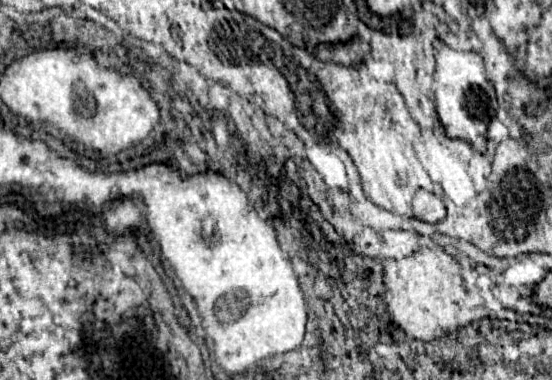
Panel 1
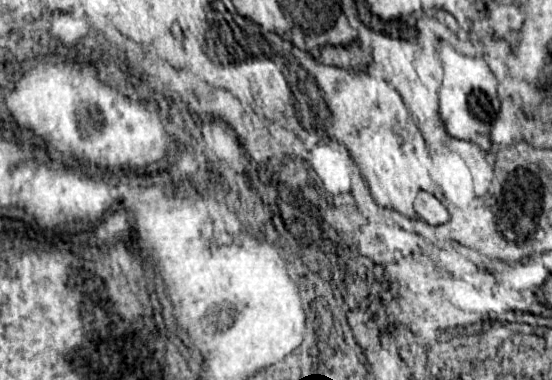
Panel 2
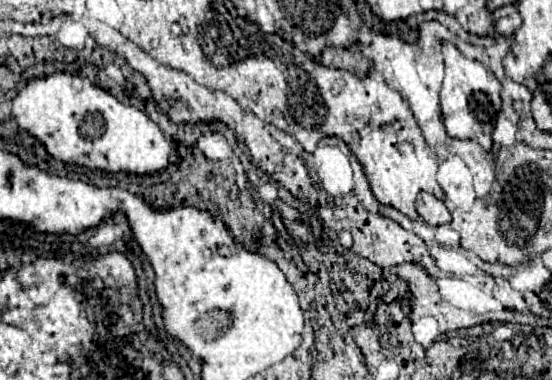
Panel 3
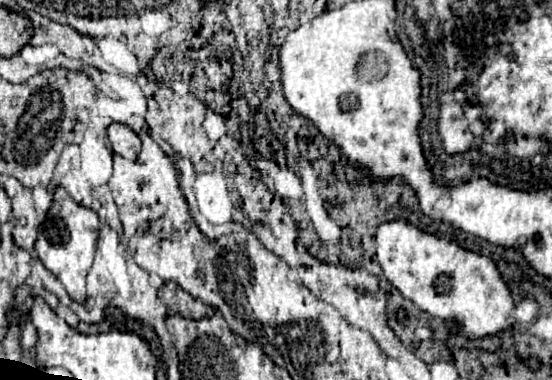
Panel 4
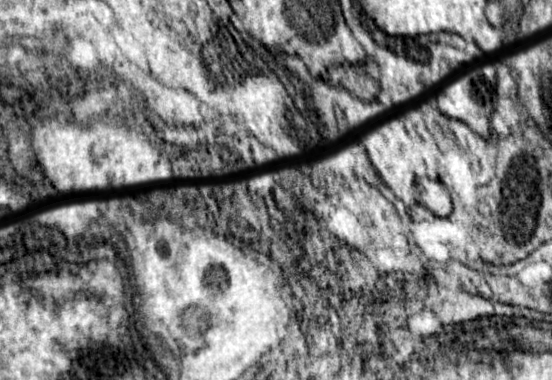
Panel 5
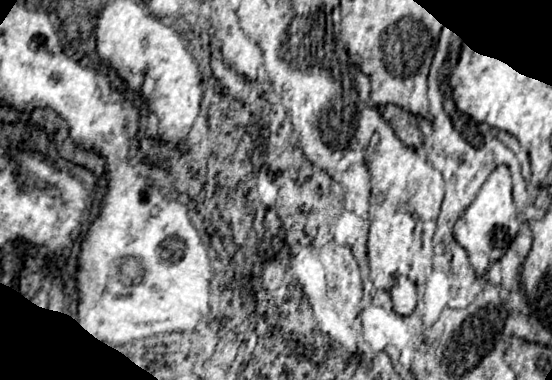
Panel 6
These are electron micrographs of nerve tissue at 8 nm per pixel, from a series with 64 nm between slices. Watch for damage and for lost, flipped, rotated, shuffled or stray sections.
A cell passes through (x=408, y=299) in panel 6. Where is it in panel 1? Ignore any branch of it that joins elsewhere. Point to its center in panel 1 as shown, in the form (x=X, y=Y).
(x=427, y=206)

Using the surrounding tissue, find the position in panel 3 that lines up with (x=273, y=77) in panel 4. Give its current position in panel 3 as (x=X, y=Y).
(x=301, y=300)

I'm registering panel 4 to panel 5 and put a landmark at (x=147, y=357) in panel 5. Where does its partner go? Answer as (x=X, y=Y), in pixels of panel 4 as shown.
(x=433, y=35)

